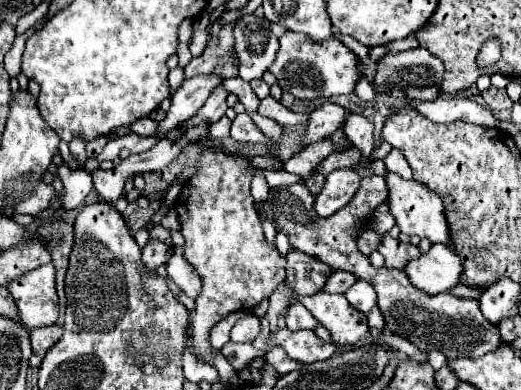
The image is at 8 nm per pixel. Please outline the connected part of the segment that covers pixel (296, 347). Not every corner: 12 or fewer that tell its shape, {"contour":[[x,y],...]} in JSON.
{"contour":[[275,330],[265,352],[285,348],[303,364],[327,360],[337,352],[313,330]]}

